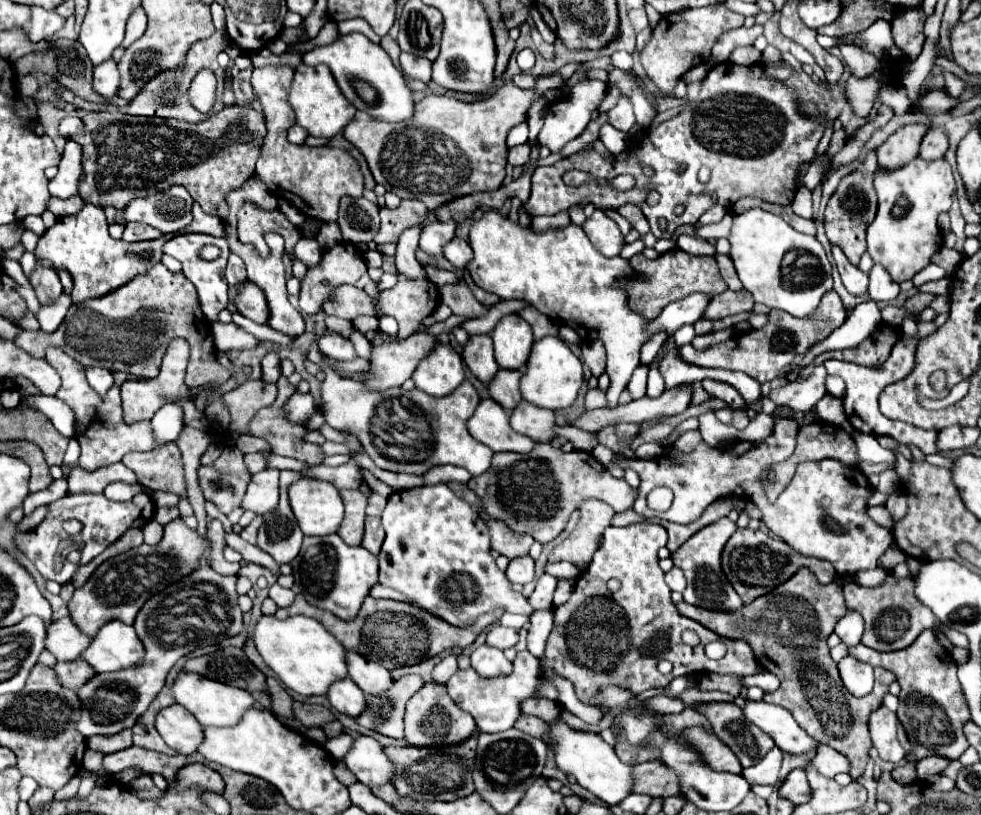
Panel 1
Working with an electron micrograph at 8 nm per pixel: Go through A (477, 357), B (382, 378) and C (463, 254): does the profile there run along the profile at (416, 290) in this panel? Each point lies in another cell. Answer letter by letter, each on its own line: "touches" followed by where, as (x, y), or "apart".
A: apart
B: touches (409, 335)
C: apart

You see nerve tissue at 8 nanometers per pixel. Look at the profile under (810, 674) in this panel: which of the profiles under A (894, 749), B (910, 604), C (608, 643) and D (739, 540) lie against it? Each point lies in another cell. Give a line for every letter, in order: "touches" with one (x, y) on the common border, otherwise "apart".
A: touches (867, 722)
B: touches (843, 596)
C: touches (721, 635)
D: touches (814, 575)

